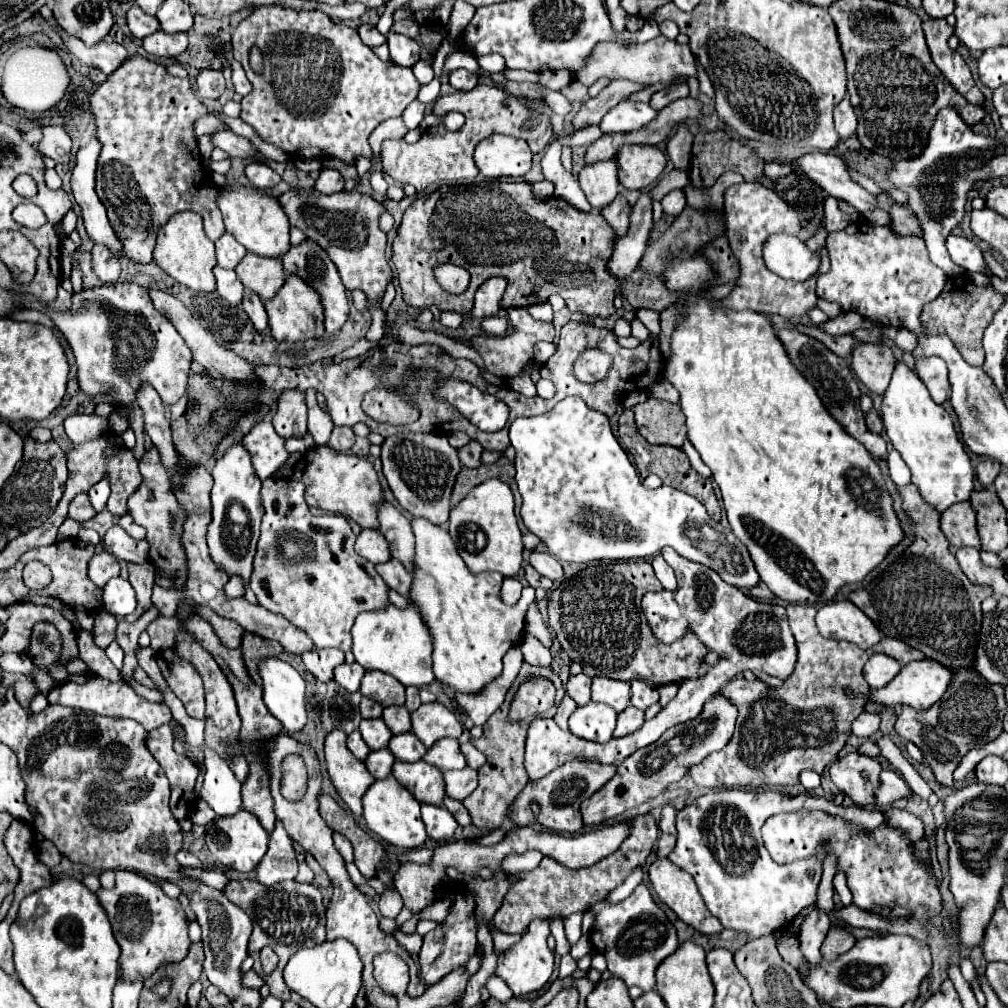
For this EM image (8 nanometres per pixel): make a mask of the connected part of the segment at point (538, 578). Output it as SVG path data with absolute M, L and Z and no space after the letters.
M526 565L526 567L524 567L524 573L526 573L526 581L528 581L534 589L536 589L536 587L544 587L544 589L550 589L550 587L552 587L552 581L546 579L546 577L542 577L534 567Z

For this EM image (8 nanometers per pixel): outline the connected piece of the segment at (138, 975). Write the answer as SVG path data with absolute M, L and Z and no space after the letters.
M116 871L116 887L114 889L100 887L96 895L100 905L108 913L114 937L122 949L120 955L122 977L144 981L148 975L154 973L158 965L178 961L186 955L190 947L186 913L180 907L178 899L170 899L168 895L164 895L160 885L148 881L146 877L134 871Z

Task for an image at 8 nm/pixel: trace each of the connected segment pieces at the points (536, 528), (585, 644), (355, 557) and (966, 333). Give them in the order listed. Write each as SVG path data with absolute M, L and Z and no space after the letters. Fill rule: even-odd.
M566 397L548 413L512 421L510 443L516 452L516 485L522 495L520 517L528 531L540 537L556 559L574 563L624 561L652 557L668 545L682 557L714 569L726 583L738 589L750 589L760 581L746 545L732 535L730 527L712 521L698 499L666 485L658 487L658 491L646 491L640 485L640 475L614 437L608 417L598 409L590 409L582 399ZM616 525L624 525L622 535L618 535Z
M624 561L586 567L574 577L564 579L548 595L548 625L554 631L564 653L570 657L570 661L582 665L588 677L608 677L620 681L640 679L652 687L698 677L698 665L702 657L708 653L706 647L702 647L702 643L698 643L694 635L686 635L684 639L678 639L672 645L658 643L658 639L650 635L650 627L646 627L646 617L642 615L640 607L640 599L646 591L662 591L662 585L656 579L652 565L648 561Z
M286 477L264 479L260 499L266 513L262 517L262 533L250 581L258 603L306 631L318 649L336 647L350 651L350 629L356 615L390 605L386 583L376 573L374 565L354 551L356 535L346 517L316 517L310 513L300 481Z
M956 275L956 277L948 277L942 293L934 301L924 305L920 321L924 325L926 335L932 335L932 331L942 331L944 335L950 337L950 341L956 345L956 349L960 351L966 363L974 367L982 367L984 363L982 335L984 335L984 329L994 319L994 315L998 313L998 309L1004 305L1004 301L1006 301L1006 295L1000 295L992 283L976 285L970 277Z

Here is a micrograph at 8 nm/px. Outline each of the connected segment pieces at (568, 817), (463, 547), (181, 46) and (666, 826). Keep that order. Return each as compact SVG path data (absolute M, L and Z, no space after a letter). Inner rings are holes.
M570 761L562 767L554 769L546 777L538 781L528 781L524 791L516 797L512 807L508 809L508 819L516 827L528 827L534 823L540 823L540 827L550 829L554 833L570 833L582 829L582 817L580 817L580 803L590 797L594 791L598 791L604 783L608 783L614 775L616 765L600 765L600 763L586 763L586 761ZM532 803L540 807L540 815L532 811Z
M488 479L474 487L452 511L448 531L458 547L460 557L472 573L496 571L504 577L516 577L522 567L522 533L514 515L514 495L500 479Z
M156 31L150 37L144 37L144 49L156 57L176 57L184 53L188 47L188 35L186 33L164 33Z
M666 805L662 809L662 817L660 817L660 823L658 823L658 827L660 827L662 833L666 833L666 835L678 835L676 825L674 825L674 815L676 815L676 807L674 805Z

